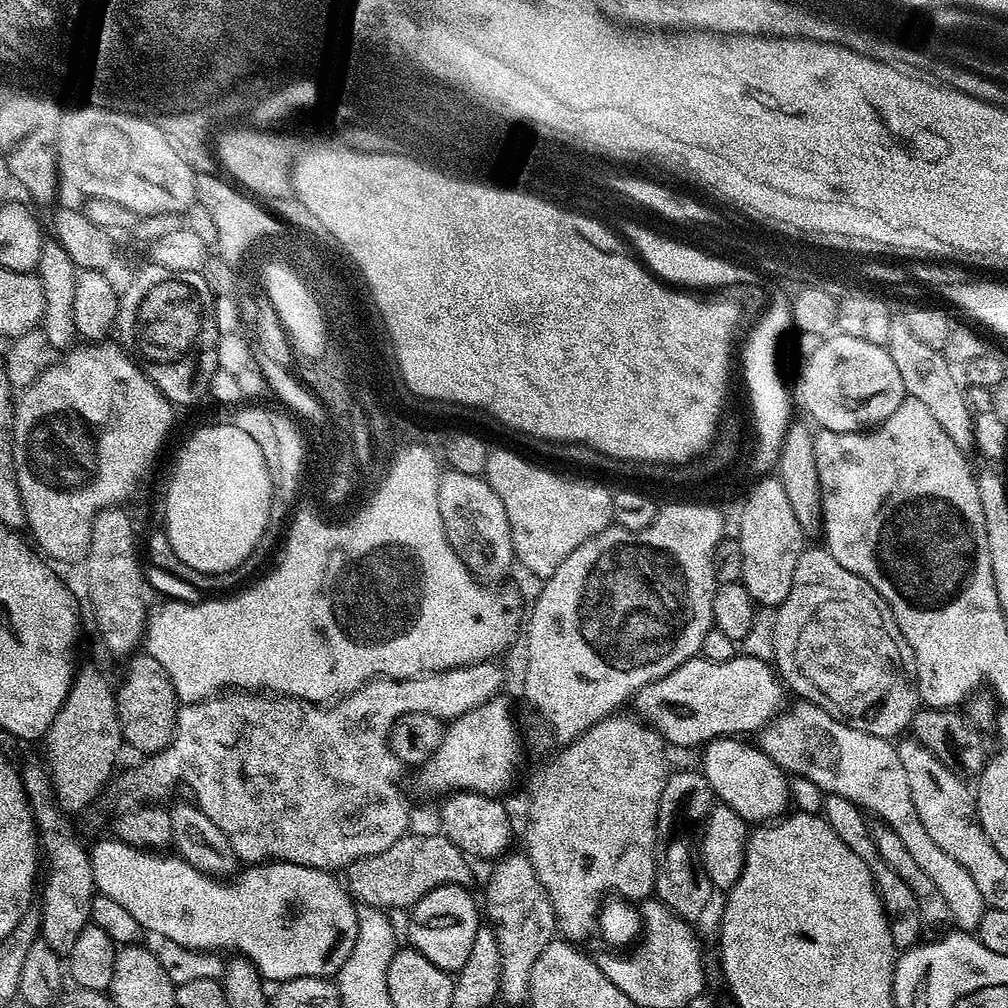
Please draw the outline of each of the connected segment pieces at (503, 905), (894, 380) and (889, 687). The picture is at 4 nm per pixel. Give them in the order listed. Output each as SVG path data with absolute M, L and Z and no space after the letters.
M509 851L499 857L491 868L492 873L488 876L489 884L484 892L482 908L486 913L487 923L495 930L498 948L502 950L499 999L505 1000L508 1004L523 1005L528 999L530 973L534 968L534 962L538 962L539 955L558 932L554 906L542 882L538 882L538 874L530 858L523 851Z
M839 334L819 342L821 344L809 354L796 388L794 386L795 403L804 407L813 425L831 432L862 432L877 427L898 410L906 395L901 375L885 345Z
M805 547L804 553L798 558L798 566L794 566L790 594L786 594L786 598L775 609L771 656L774 667L781 681L791 691L793 688L801 701L818 705L838 722L866 734L899 737L899 732L911 725L912 717L918 711L916 663L912 648L906 638L902 638L898 622L878 590L874 590L866 578L850 574L850 570L841 566L827 547L819 547Z

